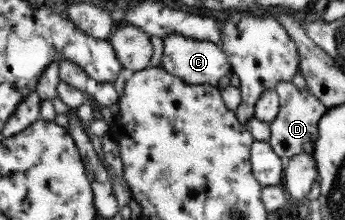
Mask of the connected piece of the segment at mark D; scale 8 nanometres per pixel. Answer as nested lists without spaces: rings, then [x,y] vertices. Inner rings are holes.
[[[294,82],[278,83],[276,85],[281,104],[279,115],[271,122],[272,134],[269,142],[272,148],[285,161],[293,156],[308,153],[315,154],[316,143],[319,139],[320,119],[329,111],[329,106],[323,103],[306,87],[298,88]]]

